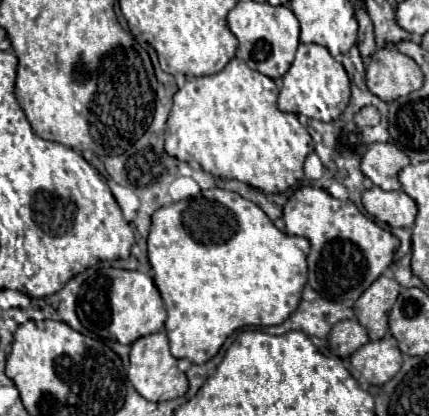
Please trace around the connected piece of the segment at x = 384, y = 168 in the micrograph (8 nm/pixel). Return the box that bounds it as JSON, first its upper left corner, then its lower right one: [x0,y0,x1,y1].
[361,143,409,191]

